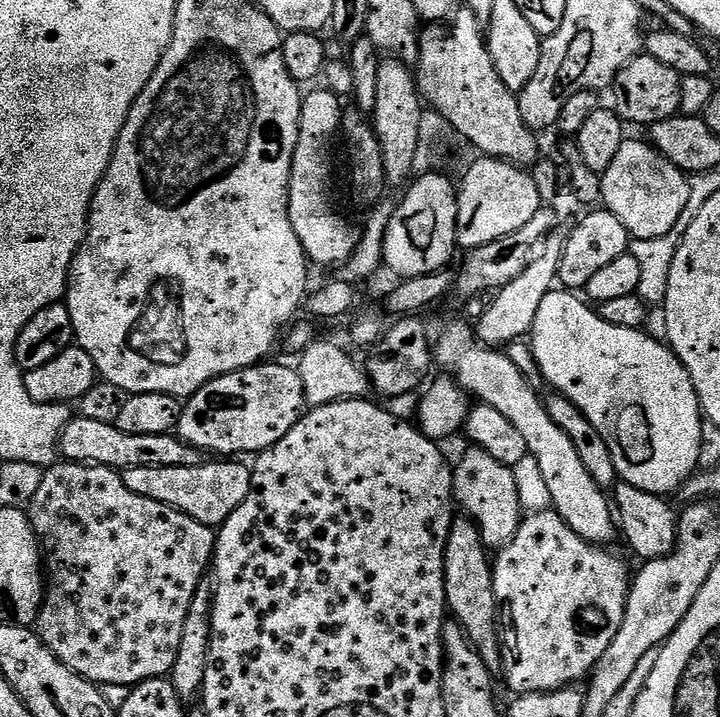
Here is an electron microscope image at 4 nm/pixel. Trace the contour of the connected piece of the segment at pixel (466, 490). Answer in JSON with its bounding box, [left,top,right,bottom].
[452,447,522,550]

